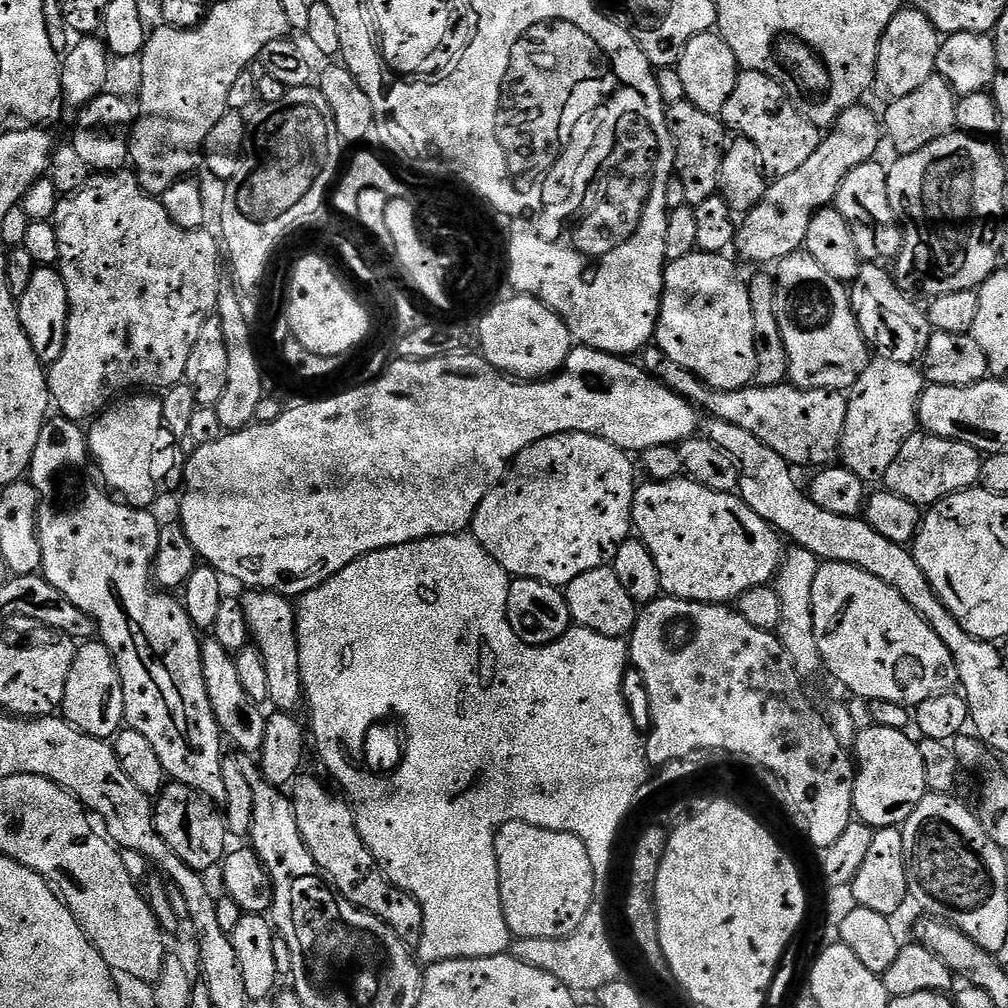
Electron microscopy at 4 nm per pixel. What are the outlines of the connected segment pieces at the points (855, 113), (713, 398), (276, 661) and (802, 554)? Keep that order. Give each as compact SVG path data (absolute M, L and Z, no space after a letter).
M857 106L846 110L836 119L830 131L821 139L818 150L810 154L810 158L798 170L785 176L777 176L769 183L768 193L743 217L739 225L735 251L740 251L741 261L749 260L756 266L775 265L785 260L791 252L804 248L806 230L810 230L810 222L814 214L827 208L835 201L838 186L854 170L854 166L862 166L877 155L882 144L882 120L865 106Z
M649 346L639 353L639 363L645 372L649 372L653 380L659 380L674 394L688 400L699 409L710 412L711 417L730 422L733 426L742 426L742 430L750 430L754 438L766 442L770 450L782 454L782 458L793 466L799 464L816 464L824 466L828 460L837 455L842 438L842 430L846 426L848 397L843 391L835 392L825 388L797 388L791 382L778 386L749 386L723 392L711 388L702 382L690 370L670 362L666 354L655 346Z
M249 591L243 597L246 622L255 647L260 649L269 674L269 701L279 711L295 713L302 704L302 685L300 682L300 640L296 637L296 608L287 596L276 592Z
M796 546L785 555L783 564L774 581L778 598L782 602L782 622L778 635L782 646L786 646L786 654L796 664L801 677L816 676L824 668L824 659L818 650L818 638L814 638L814 574L820 569L821 561L805 548Z

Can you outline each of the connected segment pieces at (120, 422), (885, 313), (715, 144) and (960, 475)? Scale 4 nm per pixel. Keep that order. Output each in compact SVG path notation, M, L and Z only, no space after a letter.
M156 394L125 395L99 413L91 421L92 429L86 432L88 451L104 475L103 483L138 508L151 509L159 496L175 488L177 491L184 478L186 459L177 448L177 437L166 426L163 405L163 399Z
M874 262L863 263L853 280L850 292L856 320L864 340L877 359L915 363L924 355L934 331L933 326L927 313L911 301L913 299L896 283L895 277L883 268L883 265Z
M688 99L671 105L667 109L668 127L676 141L676 172L686 186L688 204L695 206L706 202L706 198L717 195L720 190L720 171L726 151L726 129L713 113L698 110Z
M914 434L904 440L898 458L890 462L882 481L889 492L898 494L921 506L931 506L942 498L980 484L980 471L984 468L982 454L966 442L958 442L941 436Z

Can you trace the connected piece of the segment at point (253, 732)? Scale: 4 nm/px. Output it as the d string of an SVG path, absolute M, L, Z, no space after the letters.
M208 638L201 643L200 653L204 663L204 677L206 690L210 698L211 708L223 735L228 737L240 748L239 751L247 755L257 755L265 741L265 722L267 715L262 714L263 709L253 702L250 694L246 694L242 686L242 678L238 678L238 666L233 653L227 652L214 639Z

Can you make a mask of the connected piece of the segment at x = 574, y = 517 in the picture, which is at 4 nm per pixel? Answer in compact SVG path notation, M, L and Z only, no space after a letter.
M563 432L534 442L520 452L508 475L482 498L482 506L478 506L472 519L471 535L512 578L567 586L586 570L609 567L618 554L618 546L629 539L634 528L632 503L638 479L632 460L618 446L581 432Z

